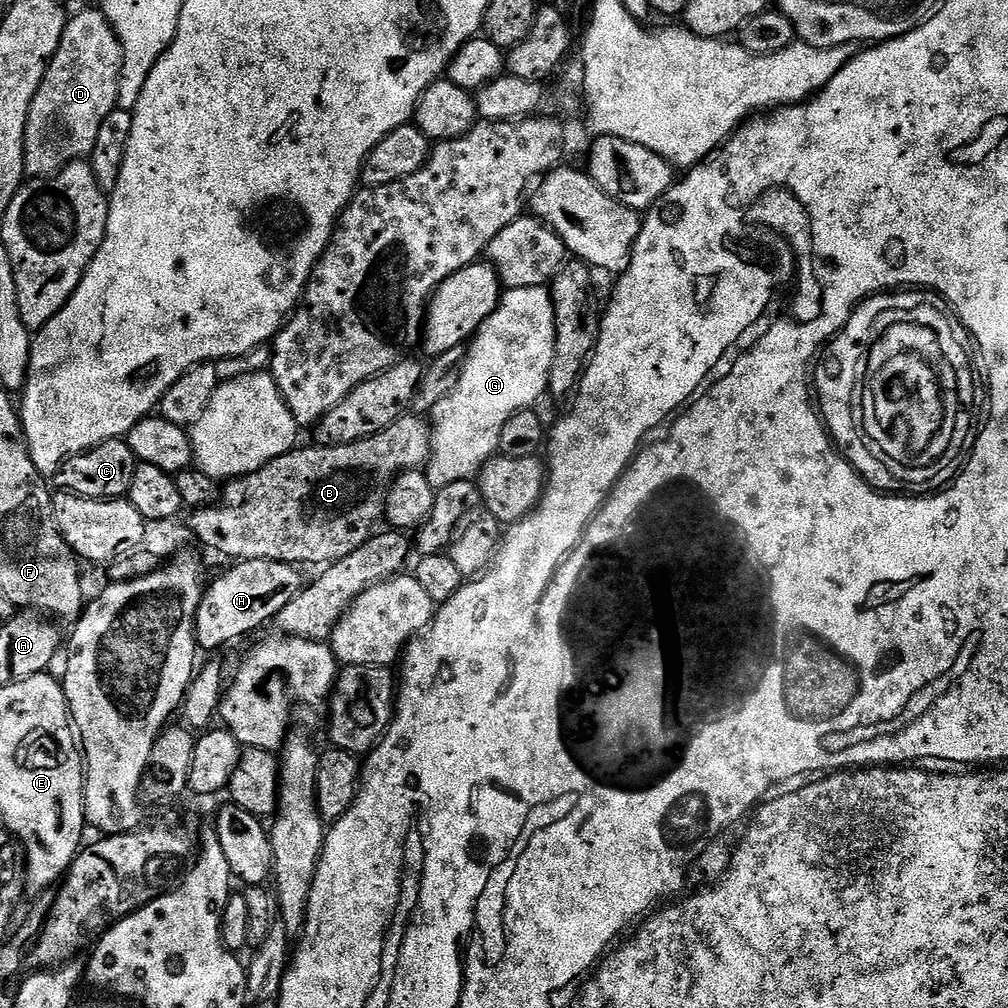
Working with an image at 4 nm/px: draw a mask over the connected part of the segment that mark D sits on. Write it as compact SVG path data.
M99 7L88 8L77 16L69 15L58 50L48 62L42 86L38 86L34 102L30 102L30 118L26 118L26 173L29 177L51 178L75 160L91 157L98 130L102 127L102 118L118 107L116 99L123 65L120 39Z

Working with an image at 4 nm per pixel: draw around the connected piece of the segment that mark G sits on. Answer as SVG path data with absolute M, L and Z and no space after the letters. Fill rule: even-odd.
M509 288L501 295L500 305L490 314L466 348L462 378L446 398L442 398L430 413L432 452L428 456L426 475L435 489L459 480L472 480L484 463L497 455L502 426L514 414L536 406L540 395L548 392L548 375L554 362L556 323L552 293L543 288Z

